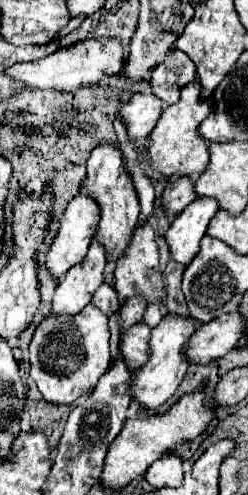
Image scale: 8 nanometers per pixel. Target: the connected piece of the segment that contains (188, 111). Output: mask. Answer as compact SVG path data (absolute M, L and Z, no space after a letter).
M187 84L181 90L181 100L173 106L167 106L161 112L161 118L157 126L151 132L151 144L149 144L149 160L157 172L163 176L173 174L185 174L185 176L199 176L207 164L209 164L209 150L205 138L199 134L199 124L211 114L213 110L213 98L201 98L201 84Z

